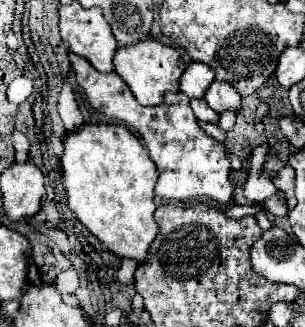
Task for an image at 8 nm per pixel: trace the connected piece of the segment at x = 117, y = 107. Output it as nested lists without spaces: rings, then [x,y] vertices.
[[[70,53],[70,63],[76,73],[78,85],[84,89],[88,103],[112,121],[126,121],[130,131],[142,137],[144,147],[150,153],[150,159],[156,163],[160,177],[156,183],[156,195],[164,199],[188,201],[198,195],[206,195],[226,205],[232,199],[230,173],[232,165],[226,155],[224,143],[218,143],[200,129],[192,107],[190,97],[182,91],[166,93],[164,101],[156,107],[144,107],[136,101],[130,87],[120,79],[118,73],[100,73],[84,57]]]

